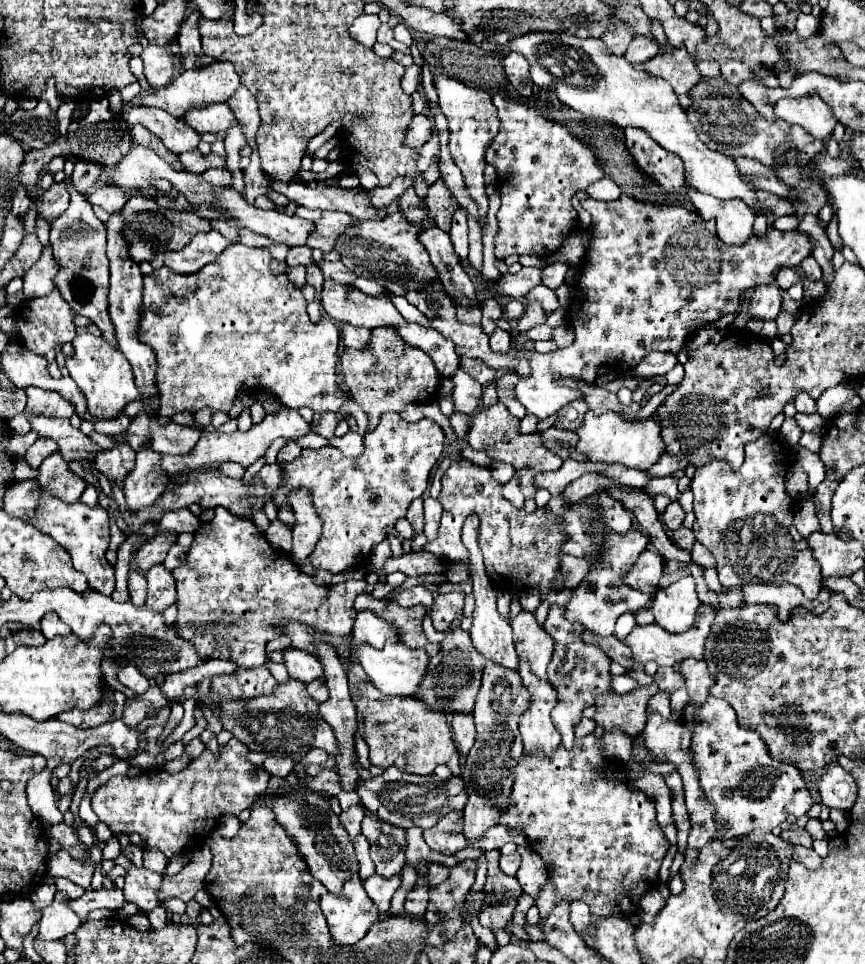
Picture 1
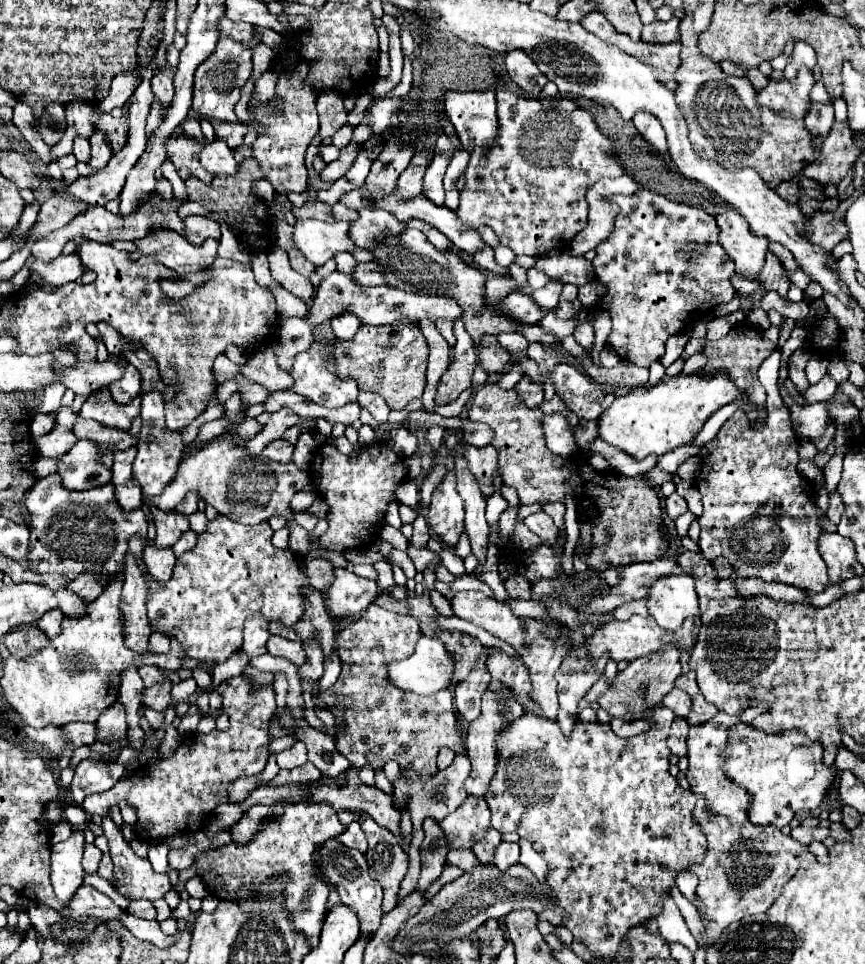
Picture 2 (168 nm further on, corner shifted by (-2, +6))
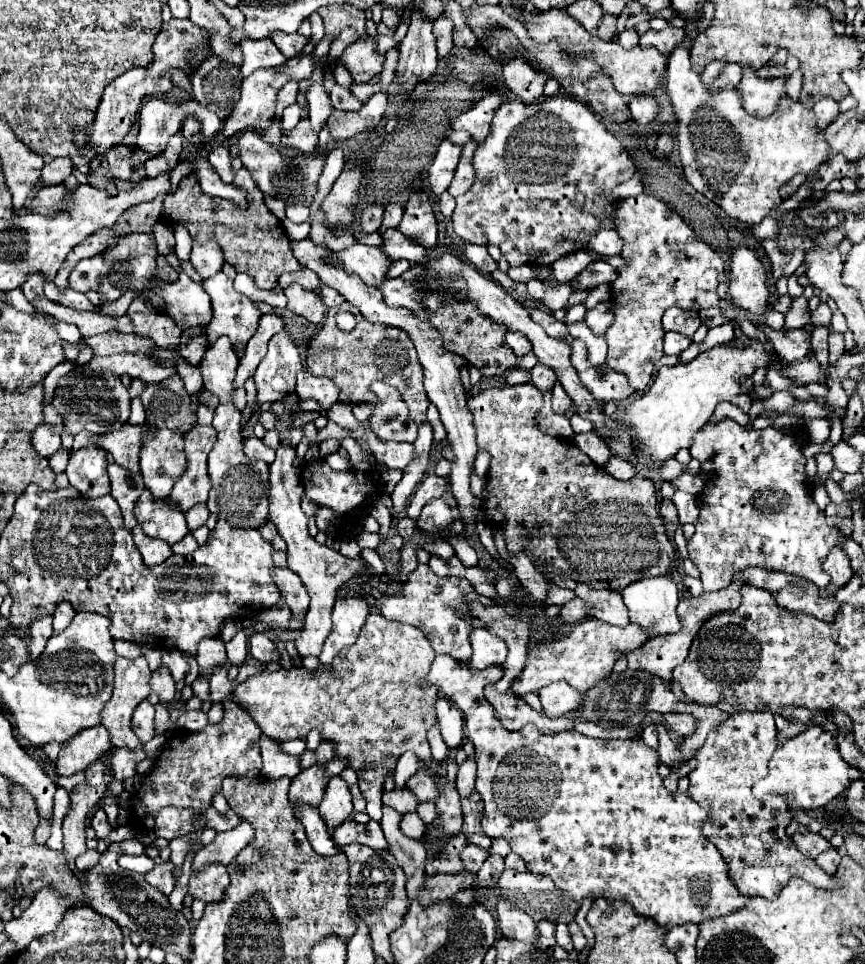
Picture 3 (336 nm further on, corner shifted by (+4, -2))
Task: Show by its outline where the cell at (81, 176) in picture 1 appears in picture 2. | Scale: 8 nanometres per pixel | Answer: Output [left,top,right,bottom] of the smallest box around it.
[87,132,113,172]

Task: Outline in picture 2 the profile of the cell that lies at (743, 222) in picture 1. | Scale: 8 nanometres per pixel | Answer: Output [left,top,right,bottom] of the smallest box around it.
[715,208,769,278]

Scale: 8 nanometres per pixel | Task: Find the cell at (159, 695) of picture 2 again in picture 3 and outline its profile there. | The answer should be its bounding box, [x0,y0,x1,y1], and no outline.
[131,700,155,744]

